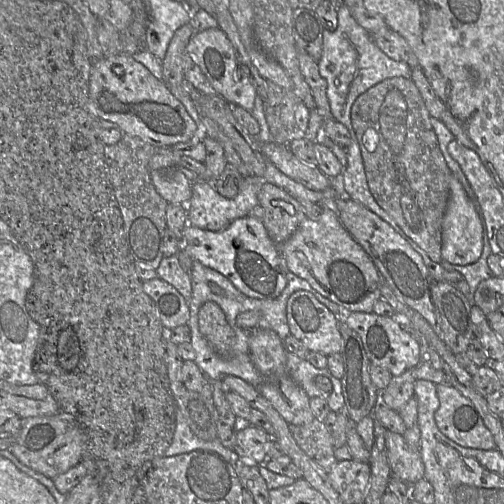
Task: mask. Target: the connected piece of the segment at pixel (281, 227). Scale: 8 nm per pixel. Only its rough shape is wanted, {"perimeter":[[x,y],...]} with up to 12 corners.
{"perimeter":[[274,184],[257,198],[277,246],[307,218],[300,202]]}

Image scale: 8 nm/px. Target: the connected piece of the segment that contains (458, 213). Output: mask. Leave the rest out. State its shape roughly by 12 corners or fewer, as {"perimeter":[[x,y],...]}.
{"perimeter":[[456,176],[442,221],[441,255],[473,264],[483,224]]}

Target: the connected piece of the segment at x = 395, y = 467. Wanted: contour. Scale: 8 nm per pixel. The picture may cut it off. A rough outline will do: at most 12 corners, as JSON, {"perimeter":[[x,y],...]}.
{"perimeter":[[386,432],[392,473],[407,484],[424,478],[420,451]]}

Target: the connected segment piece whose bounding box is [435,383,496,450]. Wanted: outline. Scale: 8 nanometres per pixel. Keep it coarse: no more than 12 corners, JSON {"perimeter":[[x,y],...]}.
{"perimeter":[[437,384],[435,422],[463,447],[496,449],[470,399]]}

